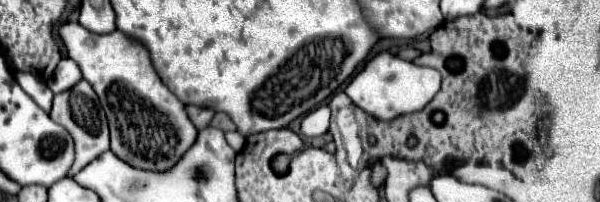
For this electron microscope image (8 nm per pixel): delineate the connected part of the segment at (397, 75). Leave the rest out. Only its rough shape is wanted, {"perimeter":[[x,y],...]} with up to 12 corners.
{"perimeter":[[380,52],[344,92],[388,122],[424,110],[440,72]]}

